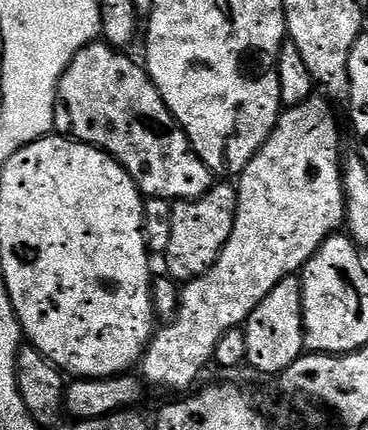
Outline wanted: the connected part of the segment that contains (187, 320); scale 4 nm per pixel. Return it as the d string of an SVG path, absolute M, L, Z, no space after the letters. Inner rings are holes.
M313 96L307 98L305 102L297 106L287 107L287 109L281 113L279 120L276 121L275 128L273 128L270 136L262 144L260 151L250 159L248 167L239 174L238 189L236 191L234 228L230 232L230 240L226 240L226 248L222 248L218 260L202 277L187 283L187 285L180 290L180 307L176 310L176 315L173 316L171 322L161 325L159 329L153 333L152 341L149 342L147 348L144 349L144 357L142 359L144 374L142 373L142 378L149 387L165 386L168 390L189 389L188 391L191 391L193 387L197 385L197 383L195 384L196 377L203 372L204 365L209 365L209 363L212 362L214 348L218 344L218 340L222 340L222 336L226 332L243 327L249 316L254 312L254 308L258 308L260 301L263 300L282 279L303 271L304 265L316 255L316 249L345 225L344 179L342 177L342 157L340 158L340 126L336 123L336 114L332 111L331 105L333 106L333 103L329 101L327 97Z

